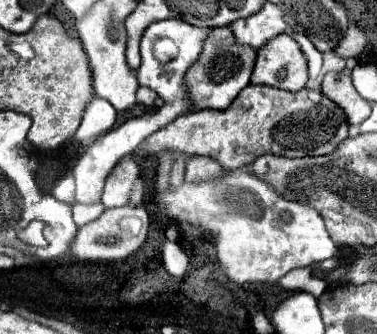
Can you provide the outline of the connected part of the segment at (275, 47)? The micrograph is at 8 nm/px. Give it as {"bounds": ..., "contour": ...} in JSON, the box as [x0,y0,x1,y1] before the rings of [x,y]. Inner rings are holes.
{"bounds":[250,34,306,92],"contour":[[[280,34],[258,50],[250,84],[298,92],[306,86],[306,58],[292,36]]]}

